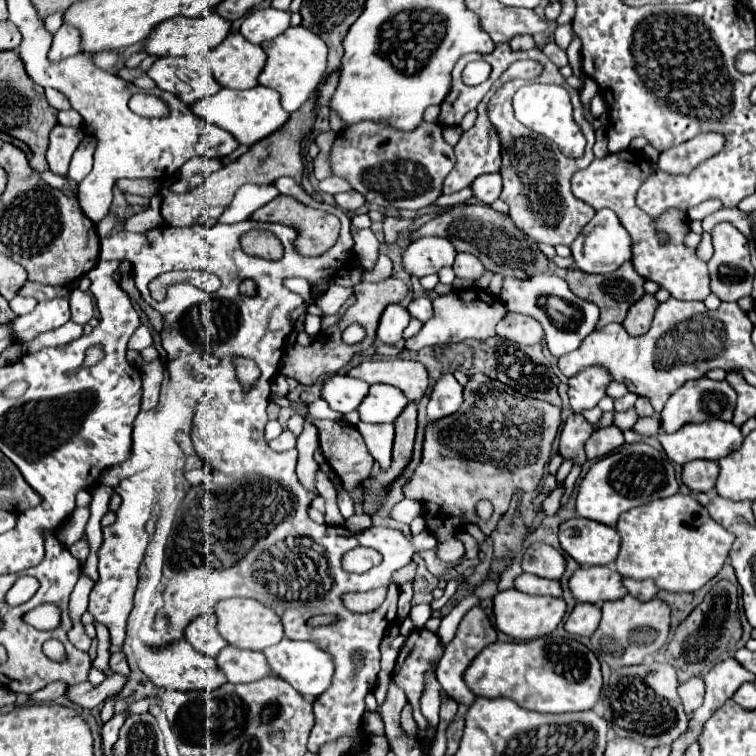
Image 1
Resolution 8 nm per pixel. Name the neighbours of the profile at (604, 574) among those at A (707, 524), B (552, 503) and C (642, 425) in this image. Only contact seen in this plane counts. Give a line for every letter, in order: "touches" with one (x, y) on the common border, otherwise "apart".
A: touches (617, 572)
B: apart
C: apart

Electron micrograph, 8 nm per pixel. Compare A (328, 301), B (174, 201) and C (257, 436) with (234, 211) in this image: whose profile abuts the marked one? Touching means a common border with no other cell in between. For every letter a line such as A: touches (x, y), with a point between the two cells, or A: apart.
A: apart
B: touches (248, 183)
C: touches (232, 223)

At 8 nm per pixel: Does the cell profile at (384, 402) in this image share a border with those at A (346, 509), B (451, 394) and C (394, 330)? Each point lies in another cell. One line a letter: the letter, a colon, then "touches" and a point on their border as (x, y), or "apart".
A: apart
B: apart
C: apart

